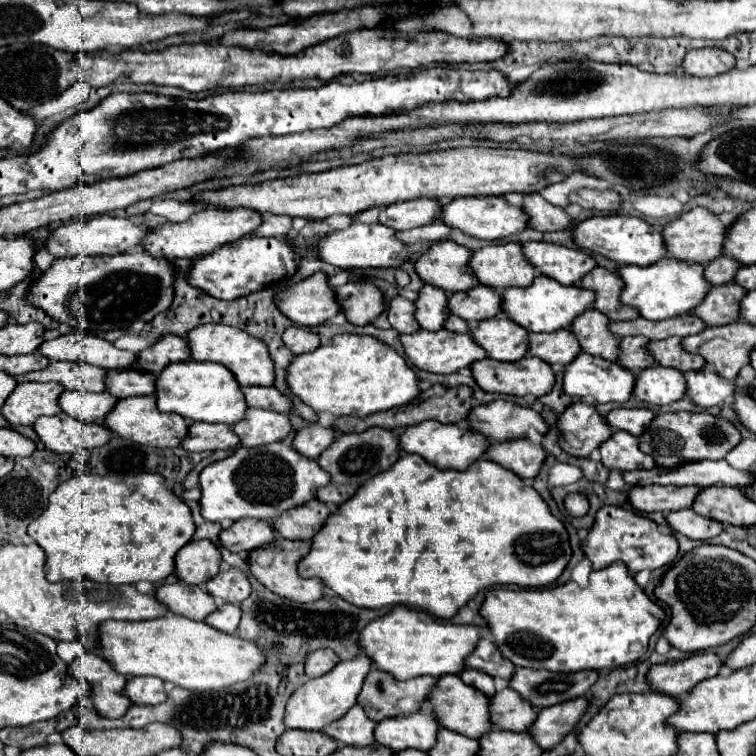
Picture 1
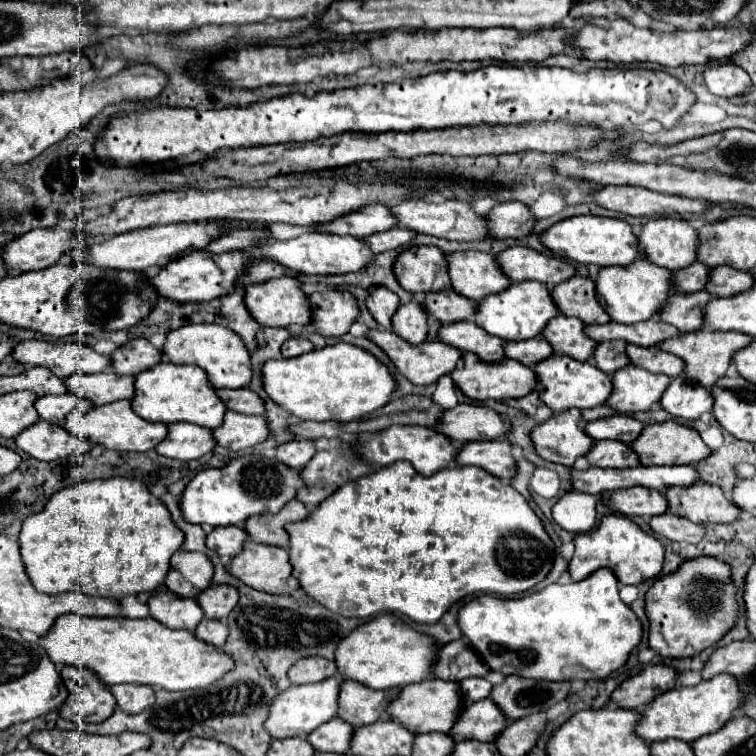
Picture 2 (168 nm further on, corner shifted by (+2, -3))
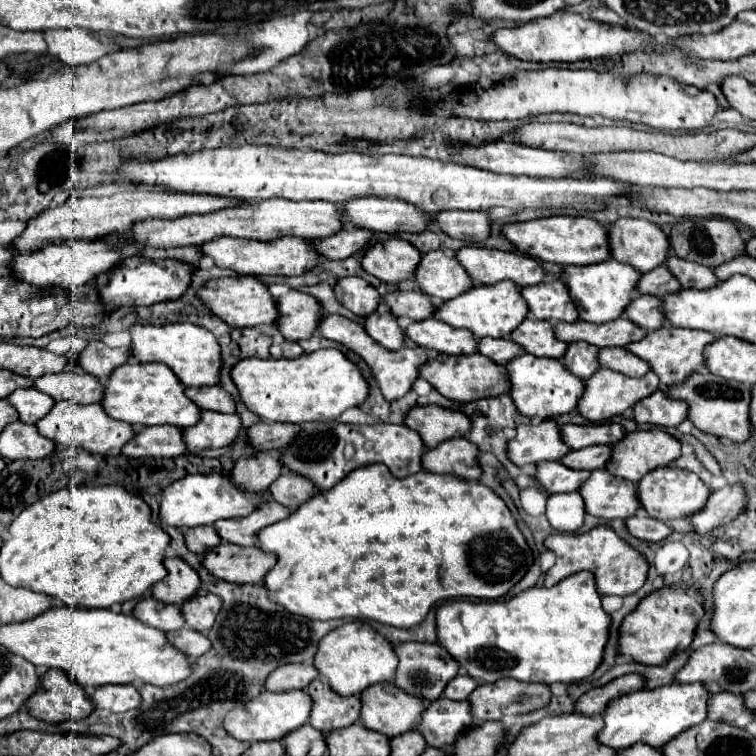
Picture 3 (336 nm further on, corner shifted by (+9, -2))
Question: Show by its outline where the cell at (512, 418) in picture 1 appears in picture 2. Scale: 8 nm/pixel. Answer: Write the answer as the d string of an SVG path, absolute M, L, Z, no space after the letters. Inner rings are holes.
M458 404L456 408L444 412L442 434L458 444L474 440L494 440L510 430L510 424L504 424L494 410L484 406Z

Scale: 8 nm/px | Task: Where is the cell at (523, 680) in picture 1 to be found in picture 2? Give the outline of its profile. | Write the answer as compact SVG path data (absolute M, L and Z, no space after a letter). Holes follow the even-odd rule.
M514 674L494 686L490 698L508 720L518 720L566 700L568 686L568 682L530 682Z

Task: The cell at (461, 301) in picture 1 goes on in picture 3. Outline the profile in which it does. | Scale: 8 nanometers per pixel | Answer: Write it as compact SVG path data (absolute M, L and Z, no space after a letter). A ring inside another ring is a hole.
M419 289L411 291L393 291L385 297L385 303L391 307L391 313L397 317L409 317L415 321L423 321L431 317L431 309L435 309L437 301L431 297L423 297Z

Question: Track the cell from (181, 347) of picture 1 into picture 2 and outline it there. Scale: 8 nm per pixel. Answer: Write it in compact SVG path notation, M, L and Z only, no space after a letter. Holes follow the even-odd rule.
M146 338L128 340L124 346L118 346L110 354L110 366L114 368L114 372L130 376L148 370L148 366L156 366L160 360L160 352Z

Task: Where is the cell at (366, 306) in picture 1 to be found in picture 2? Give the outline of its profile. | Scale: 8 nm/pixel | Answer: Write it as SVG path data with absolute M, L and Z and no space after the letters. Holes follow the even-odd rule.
M340 290L314 292L308 296L308 302L312 312L310 324L314 324L322 336L342 336L358 318L354 296Z

